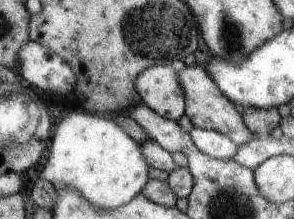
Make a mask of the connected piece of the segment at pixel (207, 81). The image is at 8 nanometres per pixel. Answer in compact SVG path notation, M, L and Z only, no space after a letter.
M183 63L176 64L176 68L179 72L180 83L184 87L184 96L187 98L187 117L194 128L223 132L241 145L252 142L251 137L254 135L245 124L243 115L237 111L238 107L220 91L216 81L206 69L196 64L194 67L187 67Z

